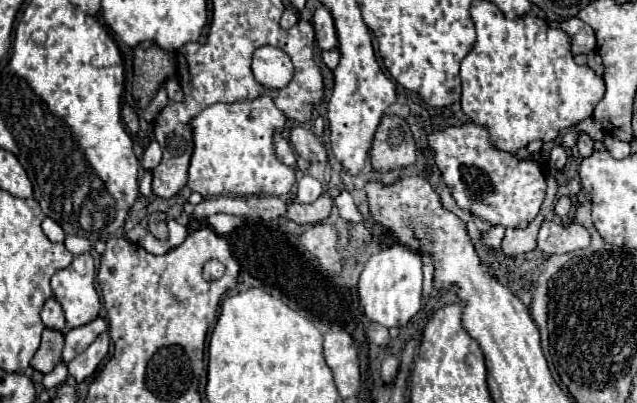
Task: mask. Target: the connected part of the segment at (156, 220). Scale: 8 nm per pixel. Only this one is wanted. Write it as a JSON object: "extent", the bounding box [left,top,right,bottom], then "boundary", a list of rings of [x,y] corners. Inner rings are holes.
{"extent":[148,213,168,241],"boundary":[[[152,213],[150,219],[148,219],[148,231],[160,239],[160,241],[166,241],[168,239],[168,229],[166,229],[166,223],[164,223],[166,215],[164,213]]]}

